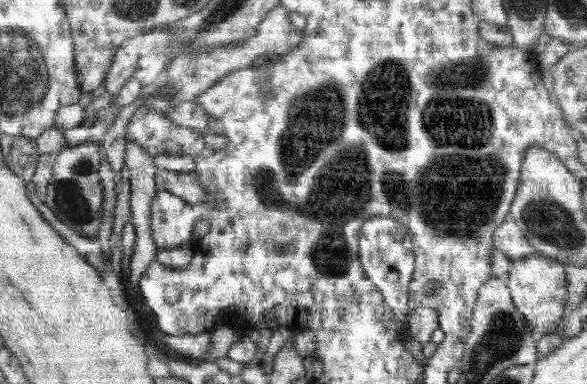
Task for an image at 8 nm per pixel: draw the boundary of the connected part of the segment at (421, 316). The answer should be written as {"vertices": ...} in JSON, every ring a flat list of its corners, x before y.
{"vertices":[[419,307,409,314,409,338,405,341,405,349,419,362,423,362,423,365,425,358,422,345,430,341,431,334,436,328,440,328,437,310]]}

